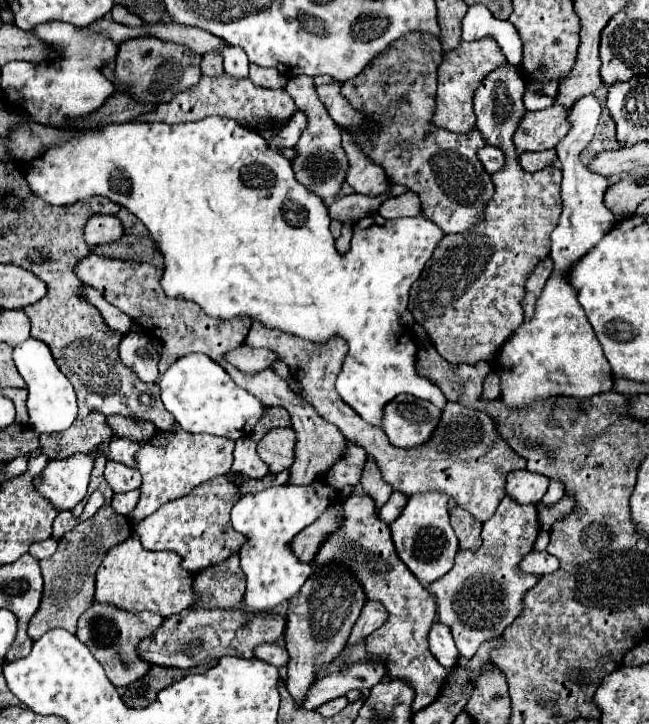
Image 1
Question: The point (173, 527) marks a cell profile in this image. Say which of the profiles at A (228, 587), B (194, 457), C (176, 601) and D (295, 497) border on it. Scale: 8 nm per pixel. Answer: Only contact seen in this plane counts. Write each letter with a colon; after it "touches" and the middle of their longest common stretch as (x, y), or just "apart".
A: touches (216, 562)
B: touches (178, 498)
C: touches (163, 549)
D: touches (233, 526)

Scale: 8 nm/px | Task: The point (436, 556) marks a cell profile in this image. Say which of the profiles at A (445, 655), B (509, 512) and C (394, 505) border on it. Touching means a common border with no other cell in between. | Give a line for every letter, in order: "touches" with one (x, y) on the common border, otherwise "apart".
A: apart
B: touches (447, 573)
C: touches (401, 511)

